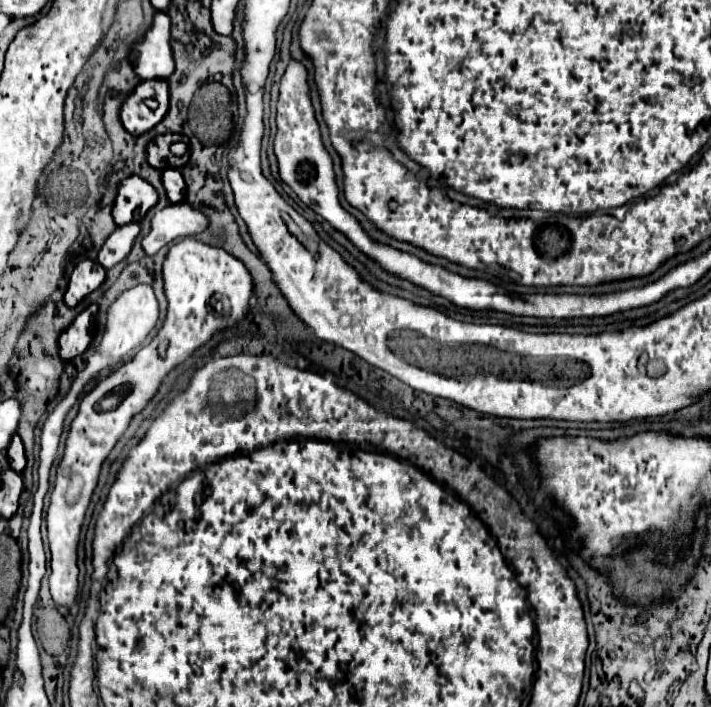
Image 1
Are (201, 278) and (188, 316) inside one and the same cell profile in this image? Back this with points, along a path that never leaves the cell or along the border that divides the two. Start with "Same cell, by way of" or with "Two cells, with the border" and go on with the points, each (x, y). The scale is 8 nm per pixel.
Same cell, by way of (198, 322)

